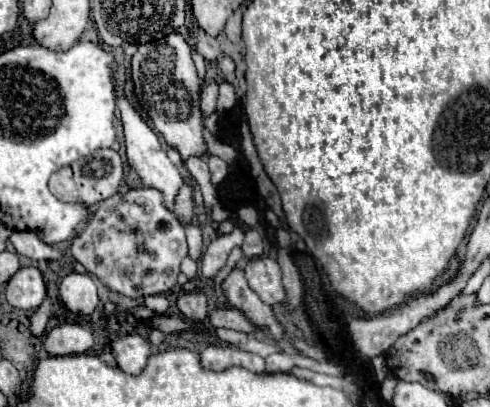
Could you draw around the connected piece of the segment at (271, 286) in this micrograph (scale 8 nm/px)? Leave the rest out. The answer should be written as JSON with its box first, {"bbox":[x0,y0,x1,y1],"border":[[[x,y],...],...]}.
{"bbox":[245,257,285,306],"border":[[[270,257],[251,258],[245,266],[245,278],[251,290],[269,306],[285,300],[280,266]]]}

